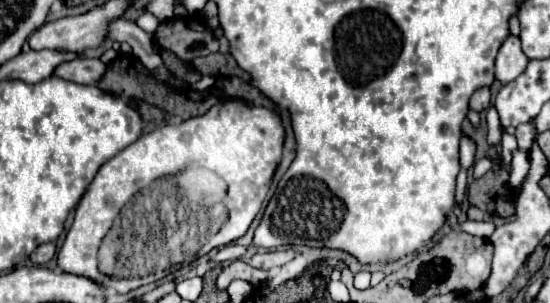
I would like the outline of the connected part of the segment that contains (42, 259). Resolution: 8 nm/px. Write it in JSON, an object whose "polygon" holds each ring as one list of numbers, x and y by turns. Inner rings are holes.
{"polygon":[[48,242,48,244,38,246,38,248,30,254,30,260,32,260,34,264,46,264,46,262,54,256,54,252,56,252,56,246,54,246,52,242]]}

